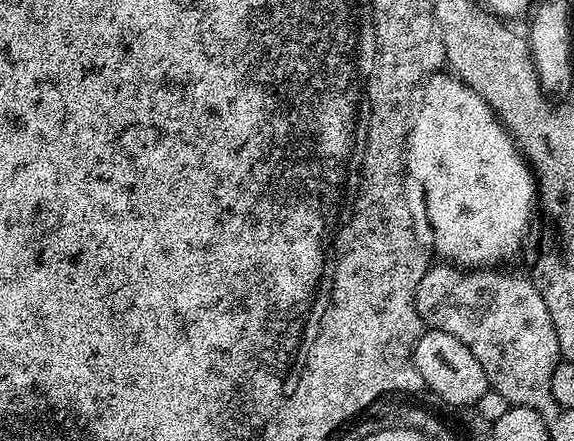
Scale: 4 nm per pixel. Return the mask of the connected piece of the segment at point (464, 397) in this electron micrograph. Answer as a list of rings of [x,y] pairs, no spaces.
[[[426,328],[413,348],[413,362],[421,376],[422,386],[430,389],[441,401],[449,405],[476,406],[478,399],[487,392],[489,380],[475,355],[455,335],[447,335],[447,331]]]

